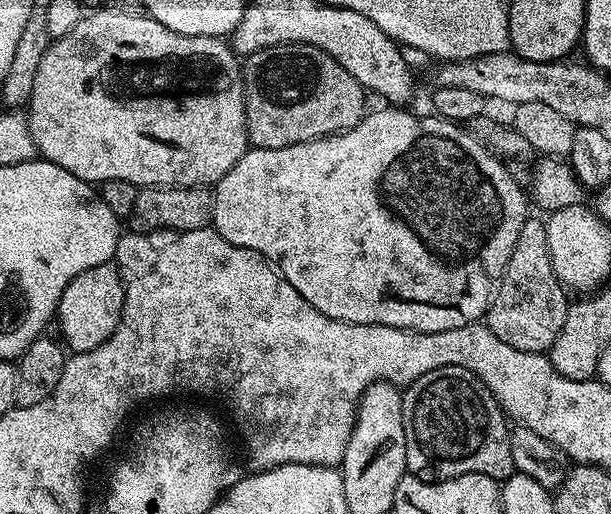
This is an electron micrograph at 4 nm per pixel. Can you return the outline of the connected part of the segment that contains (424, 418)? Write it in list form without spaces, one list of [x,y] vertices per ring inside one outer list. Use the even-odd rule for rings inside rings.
[[[448,364],[442,368],[431,370],[419,378],[415,378],[401,394],[401,417],[403,418],[403,430],[405,431],[405,471],[410,476],[419,476],[422,480],[450,480],[463,474],[487,474],[498,482],[503,482],[513,475],[515,469],[511,462],[511,450],[509,449],[510,421],[497,405],[497,399],[487,390],[487,386],[471,370],[467,370],[462,364]]]

